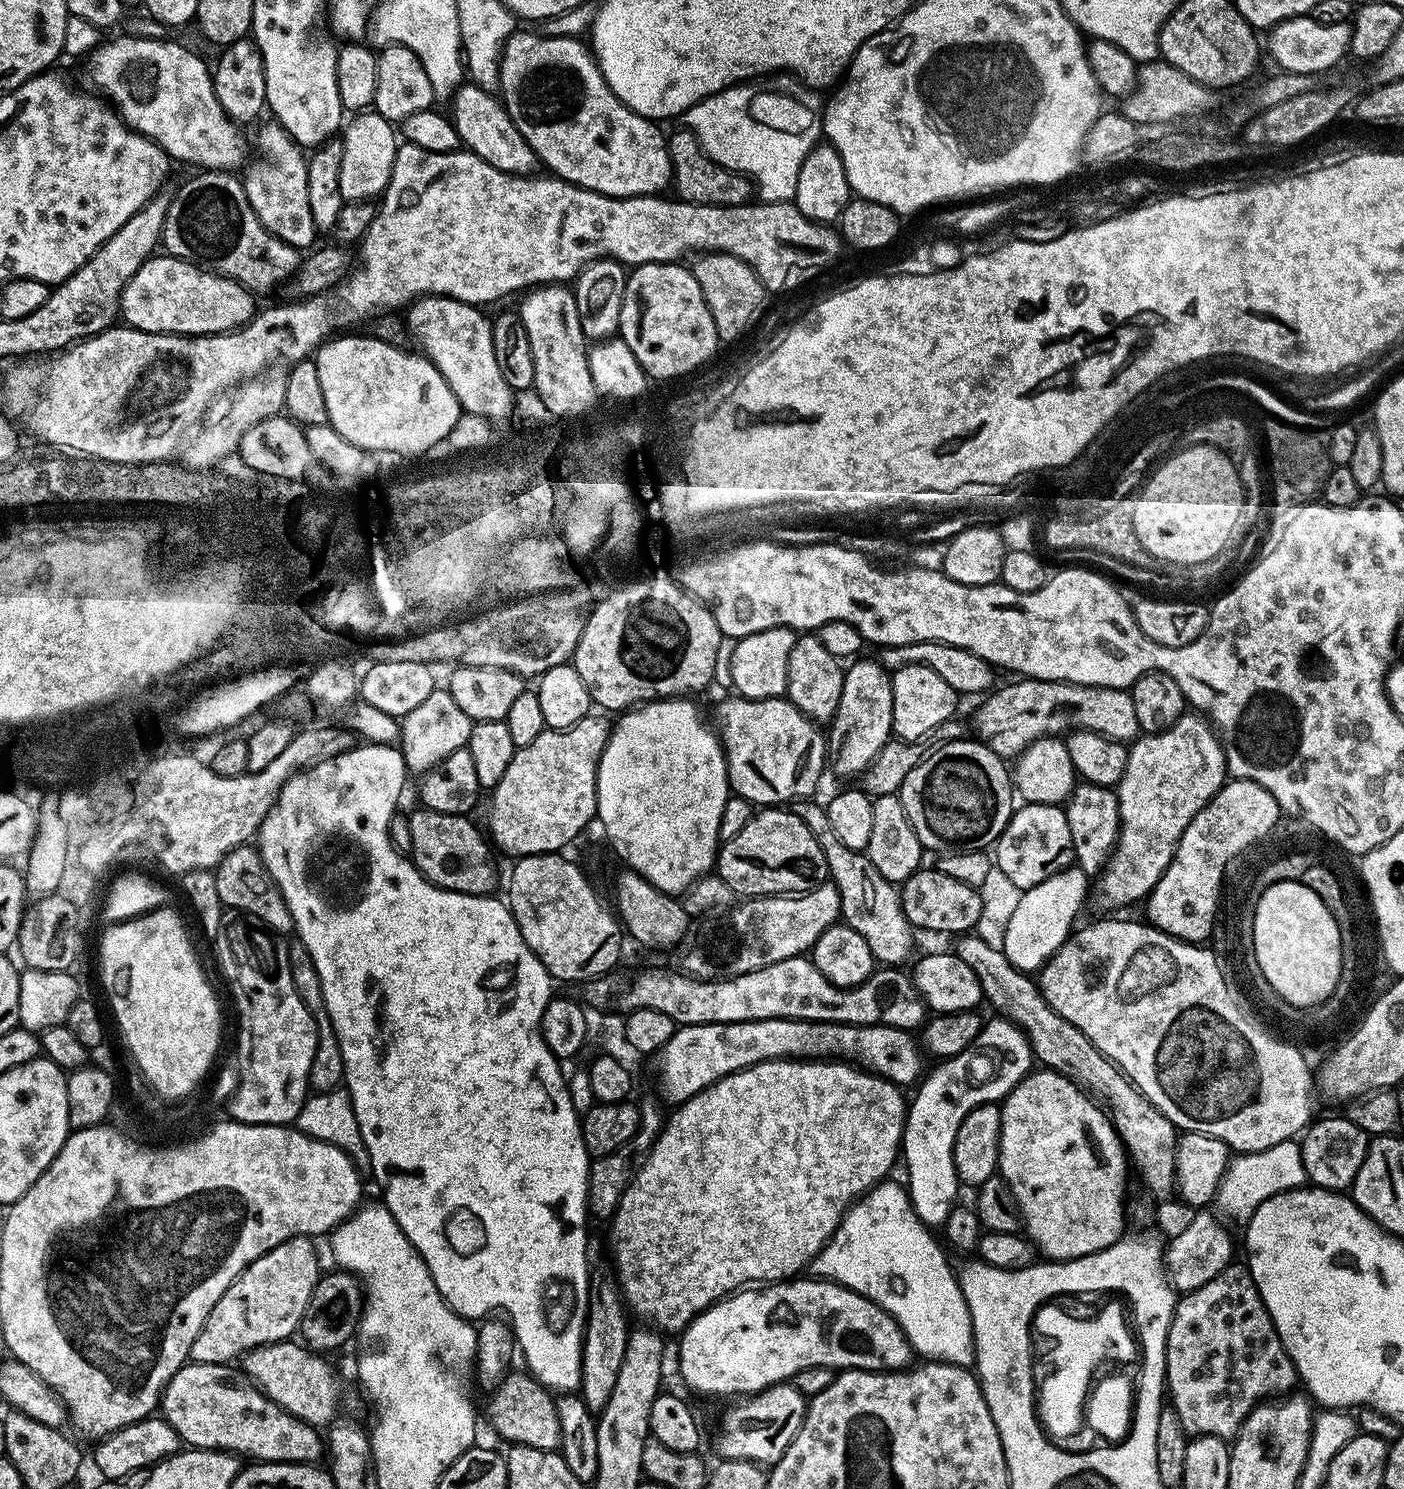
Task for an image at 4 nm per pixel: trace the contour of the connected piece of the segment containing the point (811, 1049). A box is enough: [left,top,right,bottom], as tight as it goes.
[658,1018,925,1106]

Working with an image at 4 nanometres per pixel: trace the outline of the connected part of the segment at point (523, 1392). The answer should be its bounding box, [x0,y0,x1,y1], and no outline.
[488,1371,562,1452]

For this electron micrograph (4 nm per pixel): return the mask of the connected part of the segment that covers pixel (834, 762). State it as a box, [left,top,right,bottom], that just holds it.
[826,658,893,777]

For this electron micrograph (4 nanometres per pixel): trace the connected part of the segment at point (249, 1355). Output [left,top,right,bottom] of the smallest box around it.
[242,1338,340,1426]

